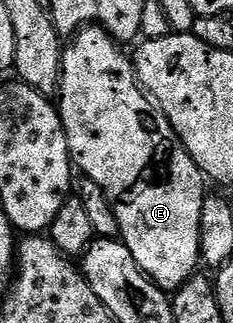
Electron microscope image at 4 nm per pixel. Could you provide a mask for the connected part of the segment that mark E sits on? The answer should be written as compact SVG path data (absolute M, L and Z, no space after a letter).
M97 27L83 28L65 46L62 54L62 83L60 86L60 96L56 101L56 108L62 115L62 126L68 139L70 160L73 168L77 172L79 169L79 174L82 177L92 179L92 183L96 183L96 187L100 187L104 191L106 198L110 200L111 205L114 207L114 214L118 220L120 239L128 247L128 251L132 251L132 259L136 259L136 263L141 267L142 272L159 289L163 291L177 291L181 285L188 283L191 277L195 276L200 269L200 258L202 255L200 251L200 219L202 218L202 208L208 196L208 190L206 190L207 182L204 180L204 174L198 170L198 165L192 159L192 155L184 147L182 140L176 135L172 123L168 123L168 119L164 116L162 110L150 100L149 93L139 85L138 74L134 72L133 60L128 56L128 53L126 57L126 53L122 49L125 48L119 42L115 41L105 29Z

